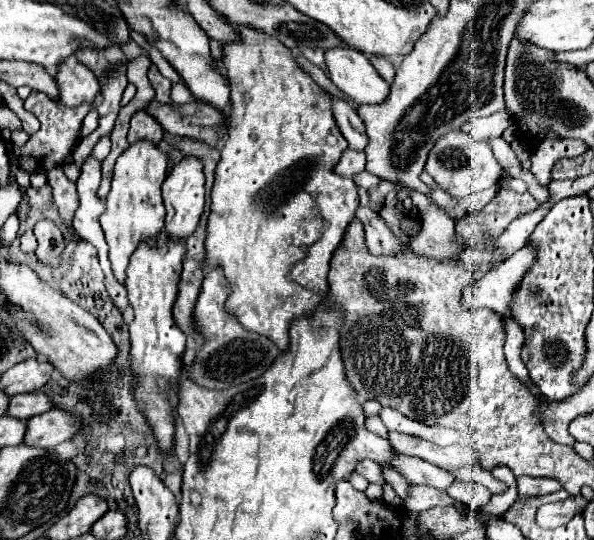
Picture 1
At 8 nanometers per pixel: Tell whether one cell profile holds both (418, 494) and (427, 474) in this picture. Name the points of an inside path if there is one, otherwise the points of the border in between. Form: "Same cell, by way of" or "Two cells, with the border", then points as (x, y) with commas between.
Two cells, with the border (410, 484), (423, 484), (434, 487), (435, 489), (441, 491), (446, 491)

